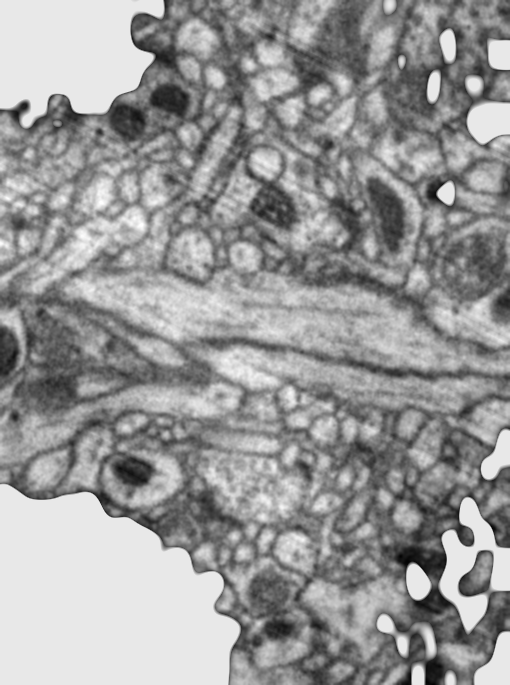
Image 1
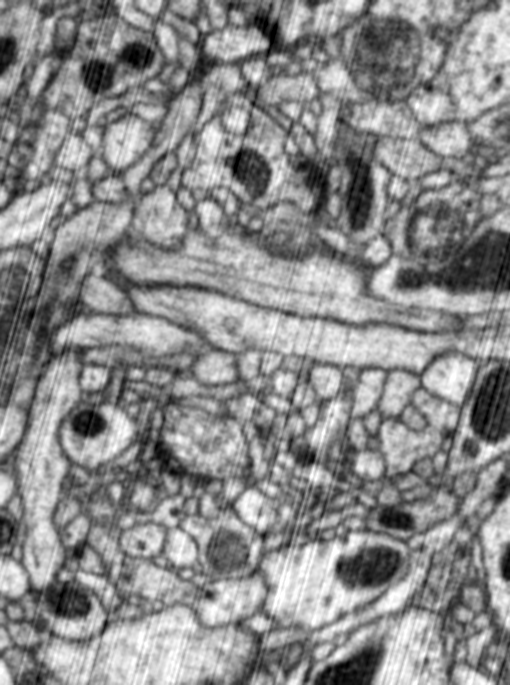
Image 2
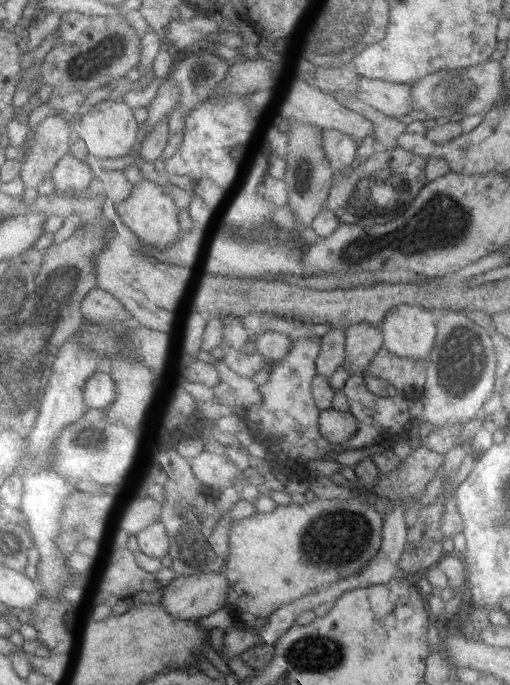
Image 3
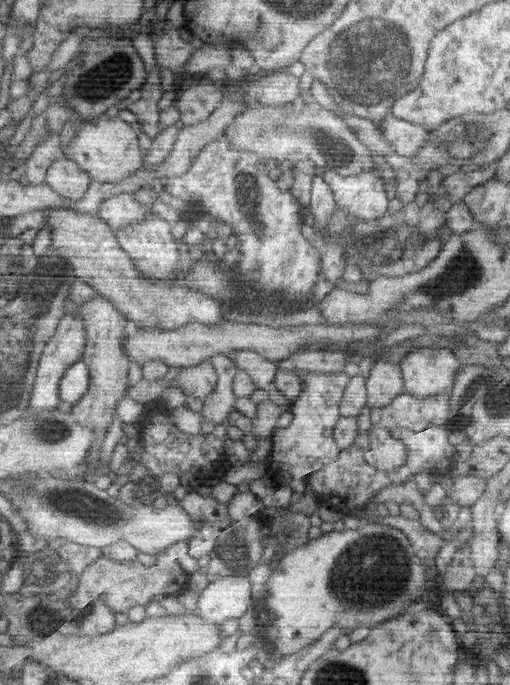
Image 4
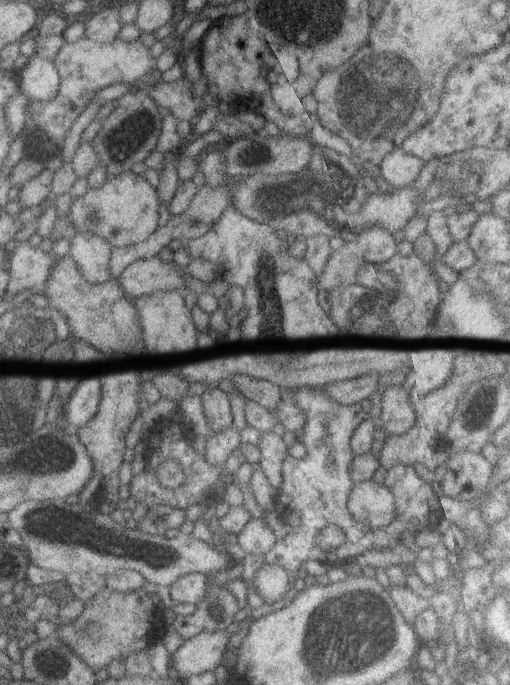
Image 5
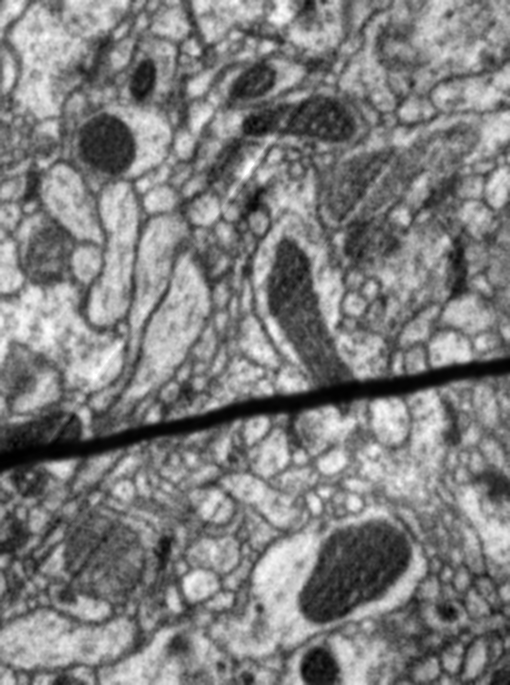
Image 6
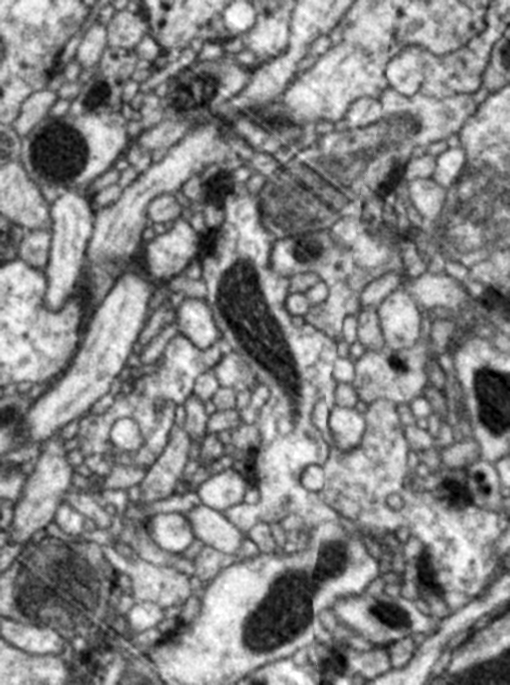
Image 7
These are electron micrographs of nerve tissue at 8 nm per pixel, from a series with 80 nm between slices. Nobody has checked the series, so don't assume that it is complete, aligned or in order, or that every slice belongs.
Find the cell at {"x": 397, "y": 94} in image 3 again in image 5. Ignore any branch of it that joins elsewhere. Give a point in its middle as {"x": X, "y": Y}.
{"x": 399, "y": 169}

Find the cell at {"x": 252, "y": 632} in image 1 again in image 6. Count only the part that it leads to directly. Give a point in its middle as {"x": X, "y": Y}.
{"x": 198, "y": 585}

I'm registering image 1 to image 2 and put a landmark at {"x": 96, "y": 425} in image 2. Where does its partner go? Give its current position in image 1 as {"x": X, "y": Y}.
{"x": 132, "y": 471}

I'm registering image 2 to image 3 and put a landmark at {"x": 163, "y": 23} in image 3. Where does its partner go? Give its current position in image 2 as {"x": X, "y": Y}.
{"x": 184, "y": 37}

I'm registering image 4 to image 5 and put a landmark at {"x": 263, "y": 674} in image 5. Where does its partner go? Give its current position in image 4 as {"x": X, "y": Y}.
{"x": 281, "y": 621}

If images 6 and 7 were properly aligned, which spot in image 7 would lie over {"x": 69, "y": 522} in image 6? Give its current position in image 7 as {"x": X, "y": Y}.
{"x": 23, "y": 555}

